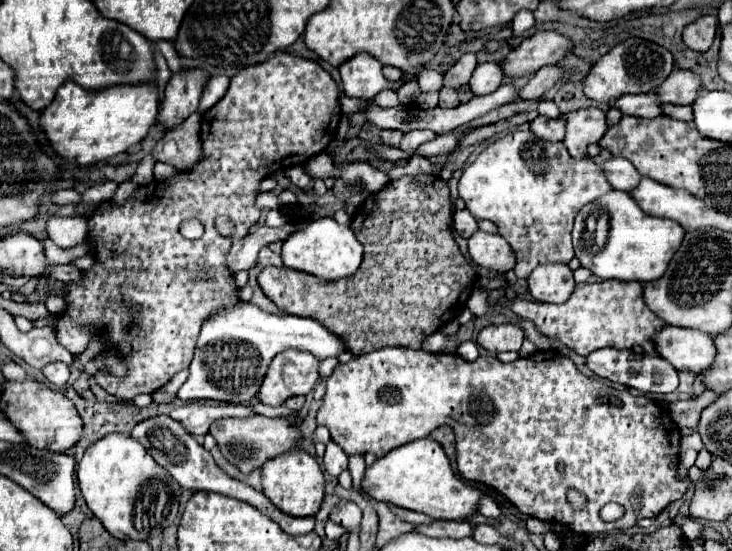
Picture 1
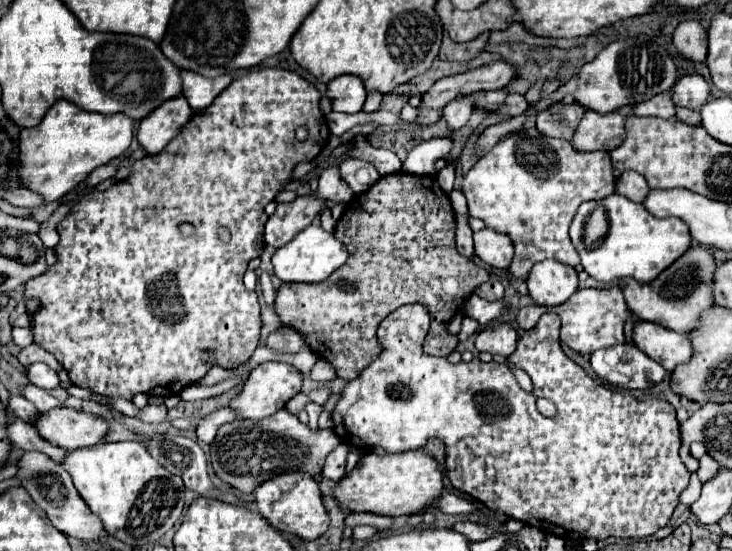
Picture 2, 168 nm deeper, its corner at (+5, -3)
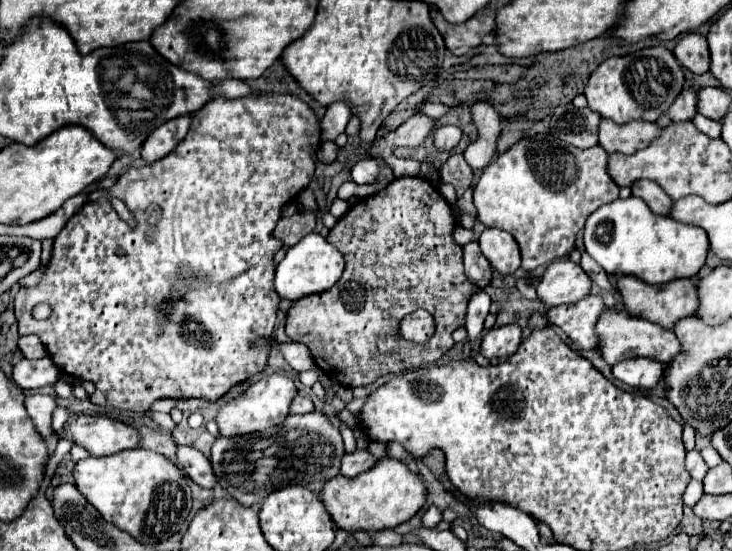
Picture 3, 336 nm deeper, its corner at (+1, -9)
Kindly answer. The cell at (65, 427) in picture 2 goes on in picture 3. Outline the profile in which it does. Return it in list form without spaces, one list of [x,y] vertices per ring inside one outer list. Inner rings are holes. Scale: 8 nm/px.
[[[78,417],[60,437],[82,445],[90,455],[114,455],[118,451],[134,449],[140,443],[140,433],[116,419],[108,417]]]

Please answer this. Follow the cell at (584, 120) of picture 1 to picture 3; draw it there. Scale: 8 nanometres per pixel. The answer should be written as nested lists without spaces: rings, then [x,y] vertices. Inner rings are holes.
[[[602,119],[600,123],[600,145],[606,149],[606,153],[624,153],[632,155],[638,149],[644,149],[650,145],[658,133],[662,133],[664,127],[658,123],[644,123],[644,121],[630,121],[630,123],[614,123],[610,119]]]

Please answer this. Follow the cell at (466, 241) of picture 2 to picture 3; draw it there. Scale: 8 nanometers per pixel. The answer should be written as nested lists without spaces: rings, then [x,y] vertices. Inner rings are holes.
[[[478,243],[464,245],[464,267],[466,267],[466,277],[480,289],[484,289],[492,281],[492,267],[488,259],[482,255]]]

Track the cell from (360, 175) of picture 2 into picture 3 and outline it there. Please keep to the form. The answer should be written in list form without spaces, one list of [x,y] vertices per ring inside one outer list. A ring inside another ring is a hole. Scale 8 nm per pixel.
[[[362,159],[352,167],[352,179],[358,185],[372,185],[380,179],[380,165],[376,159]]]

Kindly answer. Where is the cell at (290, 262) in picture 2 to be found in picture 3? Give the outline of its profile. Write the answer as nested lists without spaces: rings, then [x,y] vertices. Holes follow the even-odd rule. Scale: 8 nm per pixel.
[[[310,233],[300,243],[290,247],[286,257],[278,263],[274,285],[282,299],[298,301],[306,295],[328,291],[340,279],[342,271],[344,271],[344,257],[338,253],[338,249],[330,245],[322,235]]]

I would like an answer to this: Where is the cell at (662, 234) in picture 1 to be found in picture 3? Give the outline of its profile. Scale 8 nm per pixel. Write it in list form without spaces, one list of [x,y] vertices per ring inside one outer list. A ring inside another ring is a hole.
[[[628,197],[602,205],[588,217],[584,249],[604,267],[606,273],[632,275],[646,283],[660,285],[672,279],[696,277],[706,263],[710,243],[706,233],[696,225],[656,215],[642,199]]]

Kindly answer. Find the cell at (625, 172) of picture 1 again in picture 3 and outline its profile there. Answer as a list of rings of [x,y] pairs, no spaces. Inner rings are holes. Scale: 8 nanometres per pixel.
[[[640,179],[640,181],[636,181],[632,185],[632,195],[644,199],[654,213],[658,213],[658,215],[670,215],[672,197],[666,195],[666,191],[658,183],[648,181],[648,179]]]

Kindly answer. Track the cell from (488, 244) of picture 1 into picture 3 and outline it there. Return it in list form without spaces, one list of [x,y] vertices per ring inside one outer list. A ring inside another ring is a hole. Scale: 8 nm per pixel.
[[[484,229],[480,235],[480,249],[490,265],[508,275],[520,267],[520,249],[516,239],[502,229]]]

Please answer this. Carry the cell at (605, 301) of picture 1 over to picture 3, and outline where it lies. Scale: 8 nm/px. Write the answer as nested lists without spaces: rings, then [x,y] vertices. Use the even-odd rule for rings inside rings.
[[[588,295],[572,305],[560,305],[552,307],[546,315],[534,315],[530,319],[530,327],[544,329],[548,323],[558,325],[580,349],[594,349],[598,347],[598,337],[594,331],[594,325],[604,311],[602,297]]]

